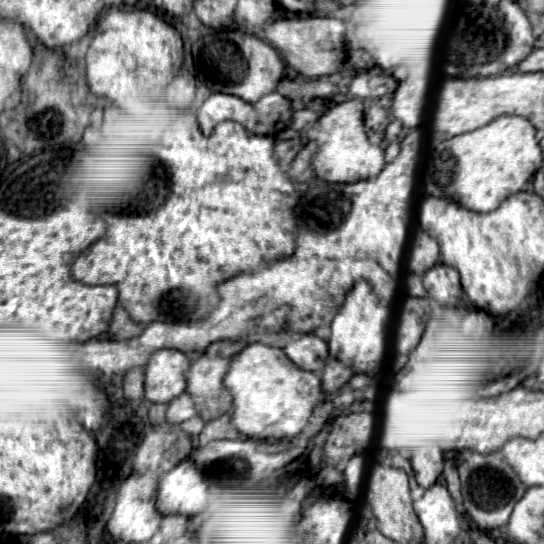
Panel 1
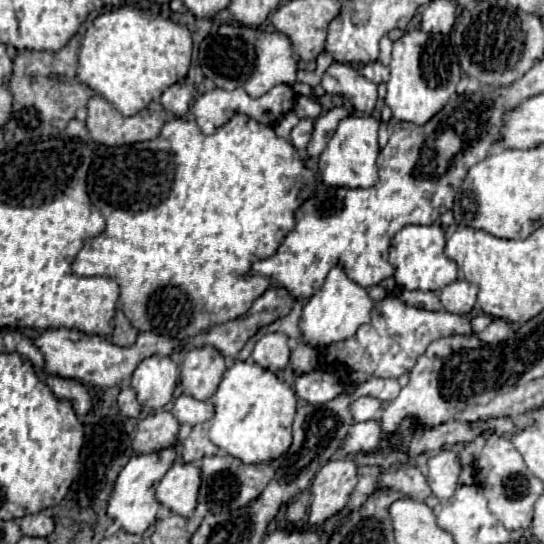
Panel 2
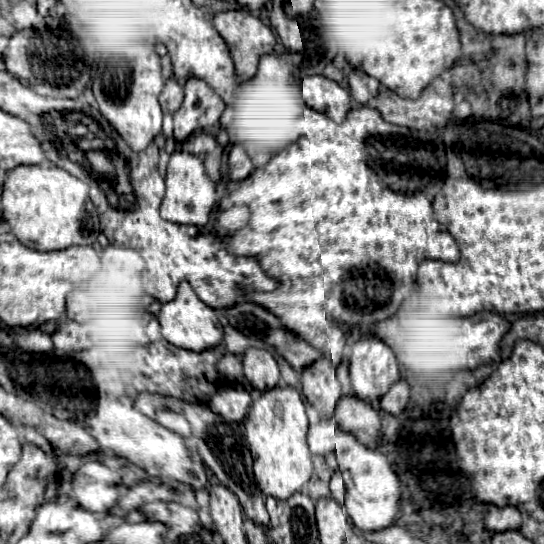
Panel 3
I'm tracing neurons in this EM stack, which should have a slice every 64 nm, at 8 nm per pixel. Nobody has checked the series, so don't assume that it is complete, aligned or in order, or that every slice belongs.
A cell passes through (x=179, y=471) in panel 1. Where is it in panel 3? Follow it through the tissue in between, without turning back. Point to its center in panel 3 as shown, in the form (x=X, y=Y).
(x=332, y=527)

